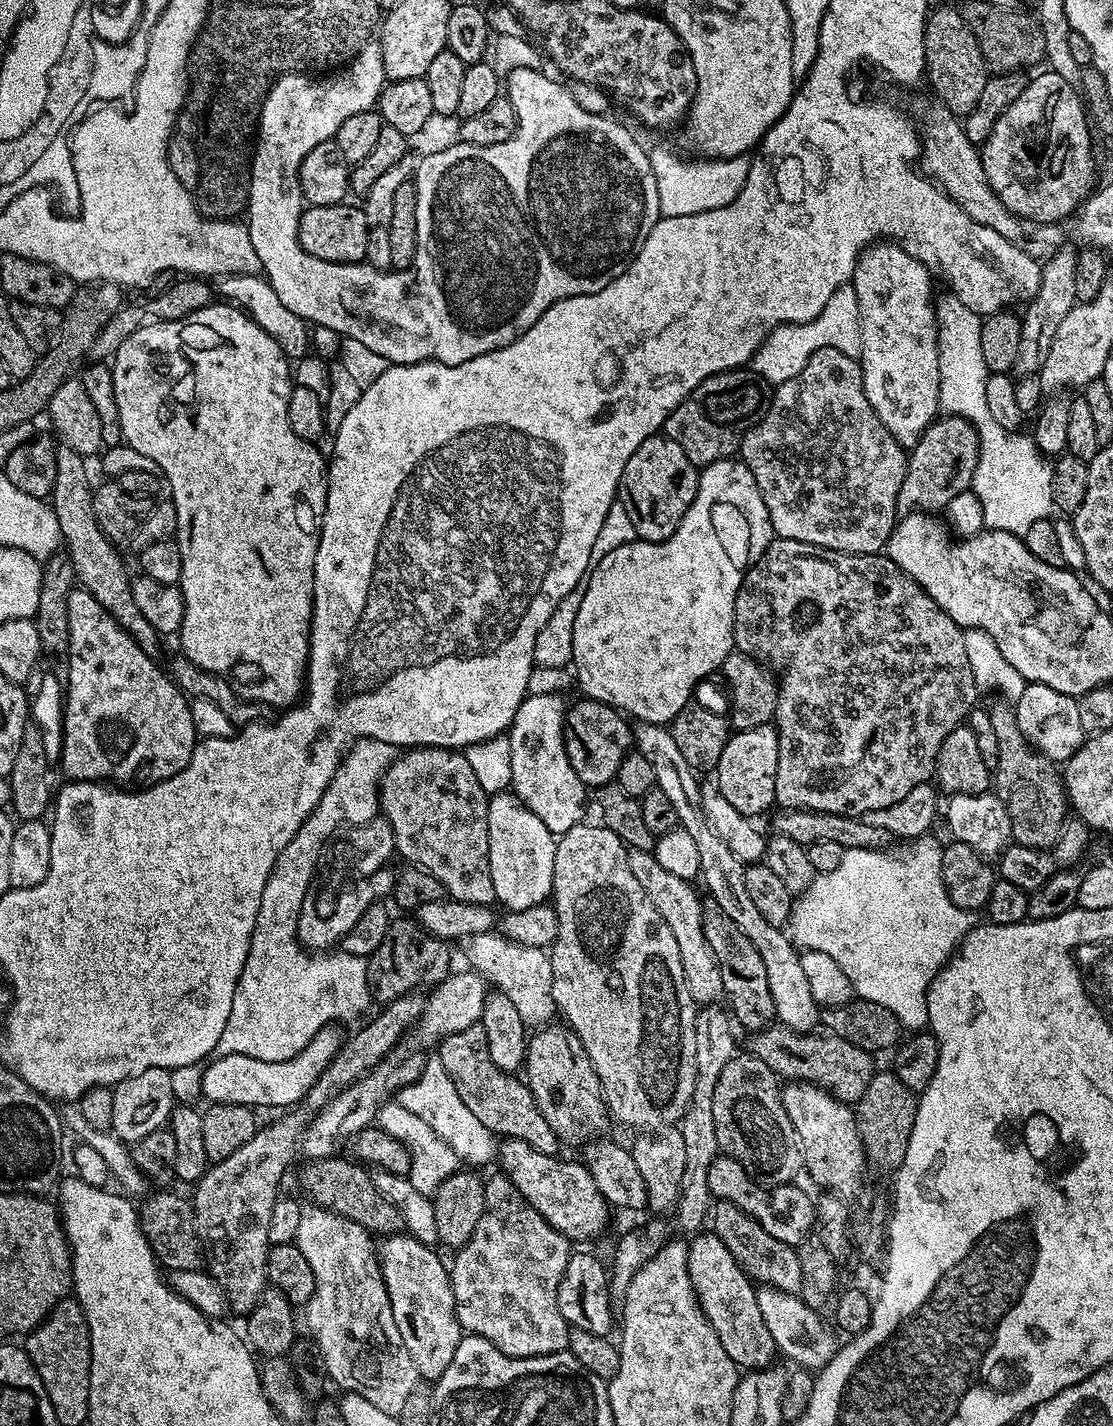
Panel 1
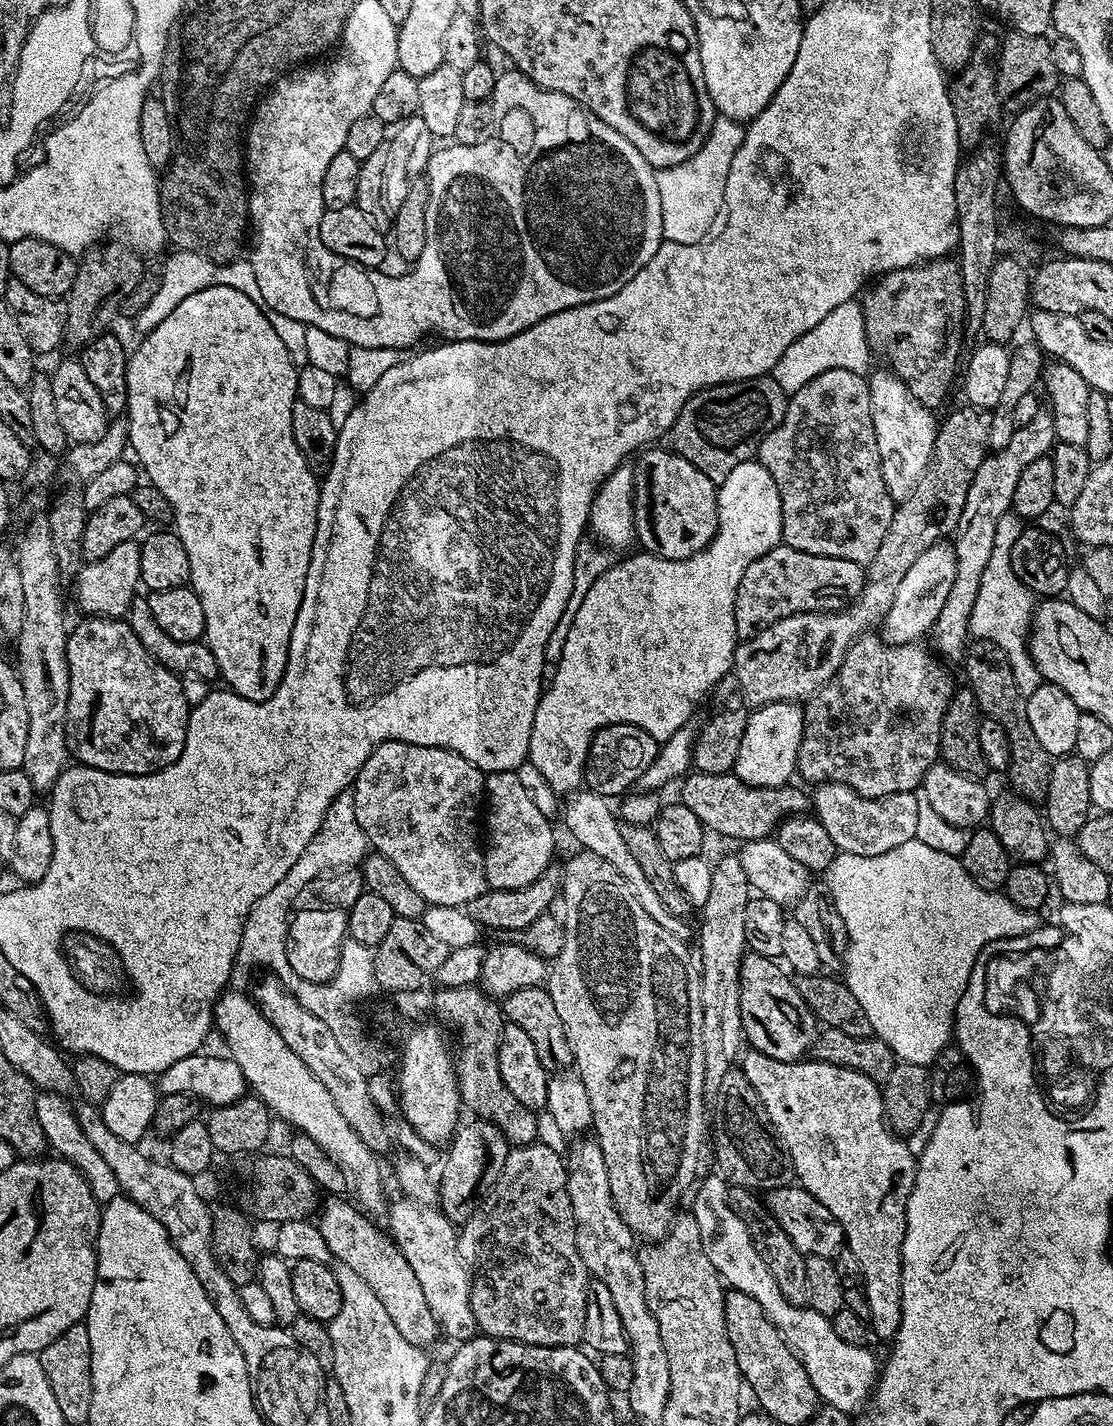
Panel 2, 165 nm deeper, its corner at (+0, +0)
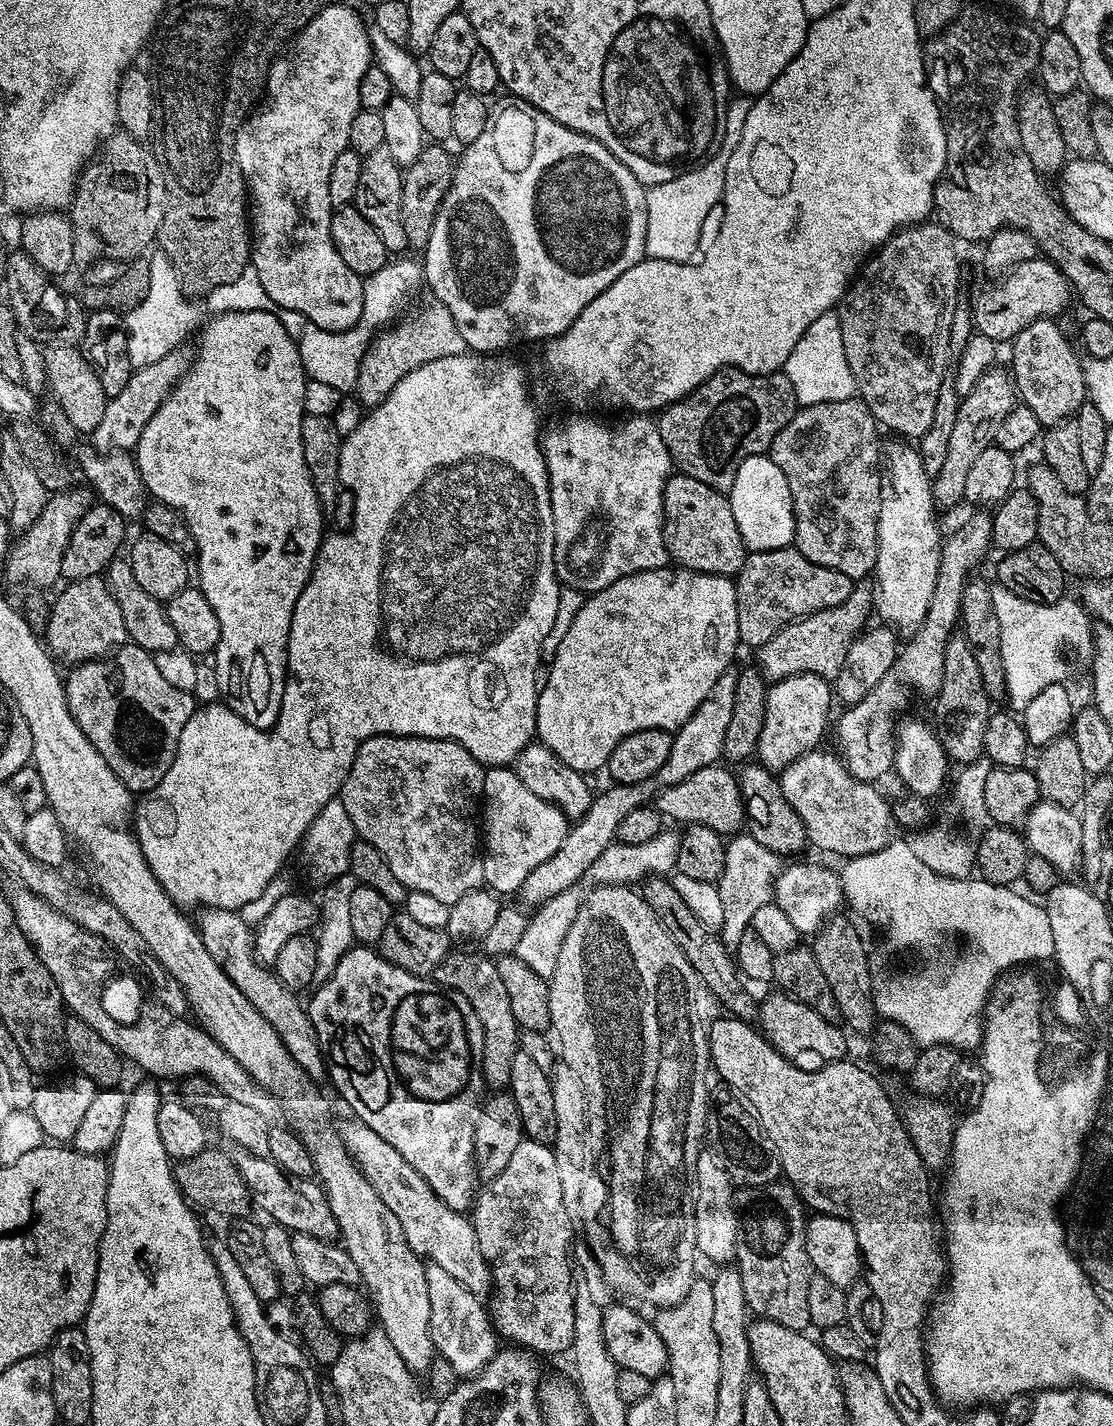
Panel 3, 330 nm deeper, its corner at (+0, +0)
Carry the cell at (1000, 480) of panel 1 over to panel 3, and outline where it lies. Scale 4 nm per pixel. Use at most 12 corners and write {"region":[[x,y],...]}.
{"region":[[992,588],[1004,690],[1019,709],[1091,647],[1091,619],[1065,598],[1035,604]]}

